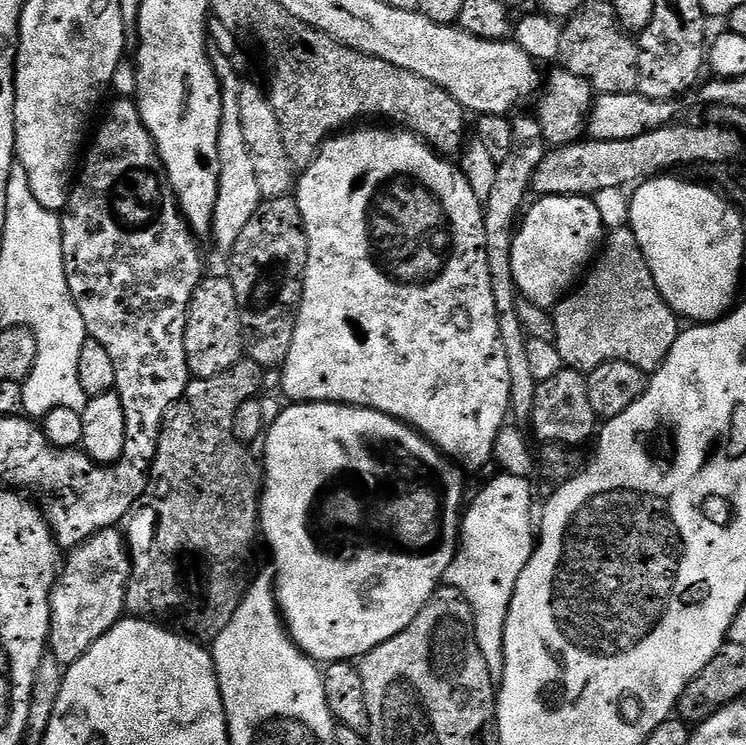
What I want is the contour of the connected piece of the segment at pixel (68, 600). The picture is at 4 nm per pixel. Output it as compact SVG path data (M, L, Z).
M119 527L107 528L91 536L80 547L71 549L63 561L60 575L56 577L50 602L52 625L48 631L48 648L62 666L78 662L78 658L82 658L82 654L86 654L86 650L90 650L90 646L94 646L94 642L98 642L98 638L102 638L102 634L109 632L125 615L124 599L128 577L132 574L132 557L125 533L120 531Z

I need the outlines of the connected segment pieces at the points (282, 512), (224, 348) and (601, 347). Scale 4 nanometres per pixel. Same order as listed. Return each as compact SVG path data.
M295 402L287 405L289 408L277 418L276 421L269 423L266 428L266 435L263 437L264 456L262 455L262 467L264 470L264 486L260 497L260 532L268 539L268 544L272 547L272 560L276 563L274 567L274 579L276 581L276 602L280 609L280 615L287 627L289 636L295 642L296 647L314 661L321 665L327 666L346 660L349 662L359 661L360 657L366 655L370 650L374 650L378 646L382 646L382 642L386 642L390 638L394 638L394 634L402 634L402 630L406 630L406 626L410 626L410 622L414 622L414 618L418 618L418 614L422 610L422 606L426 606L426 602L430 602L430 598L435 594L436 589L441 587L446 570L450 566L450 562L456 556L456 549L460 539L460 526L462 523L462 504L460 508L460 495L464 492L464 476L465 473L453 461L449 460L435 444L432 444L426 437L421 436L415 428L409 428L407 424L403 424L401 420L396 420L392 416L382 414L378 410L370 410L369 408L355 408L349 404L297 404Z
M205 275L198 290L194 290L194 298L190 298L190 310L186 318L186 362L189 373L197 380L218 378L218 374L230 370L244 355L244 327L238 310L238 294L234 294L234 286L227 275Z
M628 226L616 228L613 232L611 229L607 233L606 239L595 257L594 263L587 269L582 283L575 290L569 291L568 295L556 305L552 312L552 321L556 331L554 343L558 354L562 354L562 362L576 372L585 374L593 372L598 366L609 364L615 360L630 362L630 366L638 366L638 370L642 370L646 374L654 373L664 365L664 359L672 353L674 342L682 331L681 321L672 311L672 307L662 298L662 294L650 274L650 266L638 246L638 238Z

